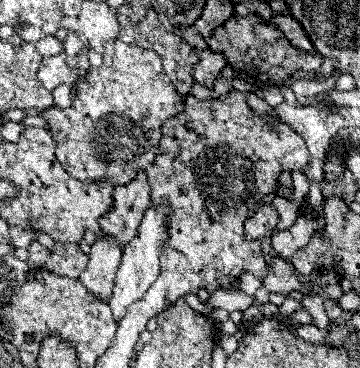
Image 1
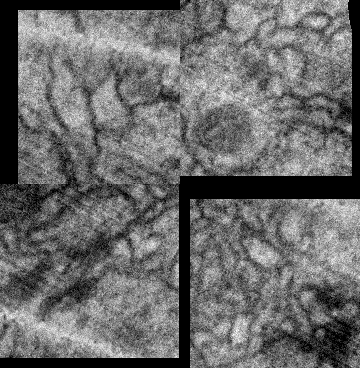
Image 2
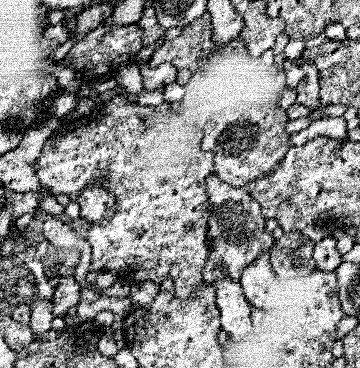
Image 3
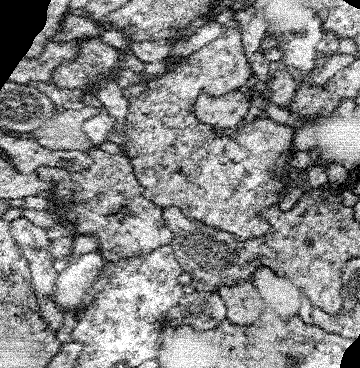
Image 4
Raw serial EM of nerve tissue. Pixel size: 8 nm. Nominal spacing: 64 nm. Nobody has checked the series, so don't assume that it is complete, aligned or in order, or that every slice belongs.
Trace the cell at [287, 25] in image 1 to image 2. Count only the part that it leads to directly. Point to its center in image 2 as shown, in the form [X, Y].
[50, 209]

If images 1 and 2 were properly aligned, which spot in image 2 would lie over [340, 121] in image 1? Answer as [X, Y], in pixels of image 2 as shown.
[8, 295]

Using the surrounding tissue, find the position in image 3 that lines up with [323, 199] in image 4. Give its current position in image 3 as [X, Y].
[128, 321]

